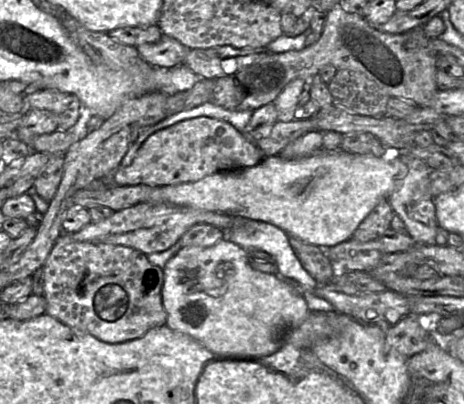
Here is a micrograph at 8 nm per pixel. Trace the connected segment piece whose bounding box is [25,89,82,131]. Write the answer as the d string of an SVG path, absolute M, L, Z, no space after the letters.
M40 89L25 95L28 109L51 111L57 118L58 130L67 131L77 122L82 104L79 98L71 93L56 89Z

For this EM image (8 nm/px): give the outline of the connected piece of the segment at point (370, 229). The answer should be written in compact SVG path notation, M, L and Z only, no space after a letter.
M382 199L361 222L352 236L352 240L369 242L377 240L391 230L393 210L388 199Z

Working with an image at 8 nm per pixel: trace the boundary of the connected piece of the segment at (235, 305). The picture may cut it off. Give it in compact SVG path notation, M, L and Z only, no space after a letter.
M224 237L210 247L181 248L164 267L162 303L167 313L166 326L186 334L215 355L230 359L256 360L276 352L285 333L298 327L308 317L305 299L279 275L254 270L248 252Z

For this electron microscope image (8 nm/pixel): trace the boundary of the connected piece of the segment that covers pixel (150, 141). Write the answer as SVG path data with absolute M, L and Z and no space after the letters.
M200 116L181 121L152 134L143 143L130 166L125 168L118 167L113 172L113 184L120 186L133 186L138 184L150 186L177 185L195 182L205 176L218 172L251 167L260 163L263 159L263 153L256 147L256 144L250 142L230 123L215 118Z

